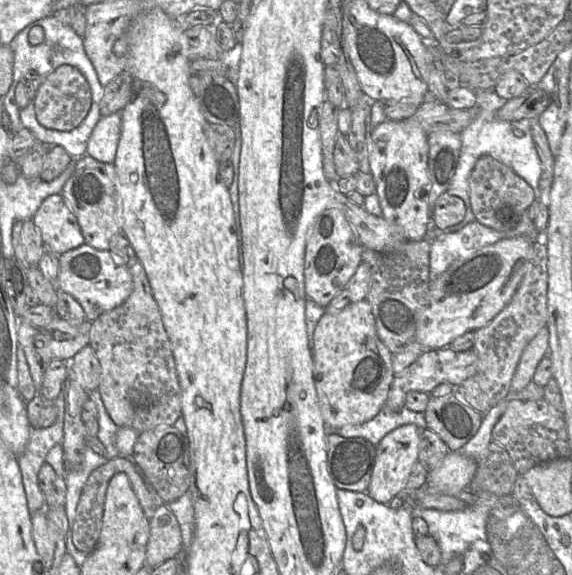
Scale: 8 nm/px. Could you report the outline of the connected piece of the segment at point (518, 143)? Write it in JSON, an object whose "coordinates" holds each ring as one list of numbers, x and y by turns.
{"coordinates":[[478,110,478,116,460,132,461,149,458,164,447,192,450,195,459,197,464,202,465,216,462,222,443,230,443,232,458,231,468,223,476,220,470,205,469,176,477,160,484,155,490,155,511,168,531,186,535,195,535,201,541,200,538,183,542,174,542,166,532,139,530,121,527,119,515,121,500,120,496,117,495,112]]}

